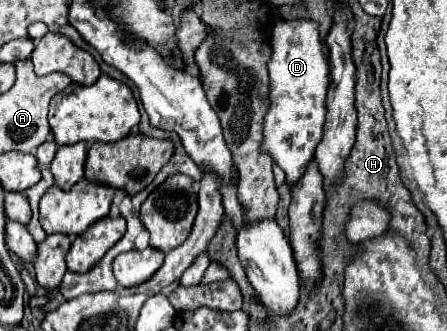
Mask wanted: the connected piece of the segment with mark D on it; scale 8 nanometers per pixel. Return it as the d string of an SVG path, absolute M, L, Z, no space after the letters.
M279 20L273 28L271 48L273 48L273 56L271 56L269 66L267 66L269 76L271 76L271 82L269 82L269 110L265 114L261 152L269 154L273 158L273 162L279 168L283 168L283 172L287 174L287 178L285 178L287 184L293 186L305 174L307 166L315 158L317 142L321 142L323 122L325 122L325 96L327 96L327 88L329 88L329 78L327 78L329 66L327 66L327 60L325 60L323 46L319 42L317 24L311 22L311 20L293 20L293 22Z

